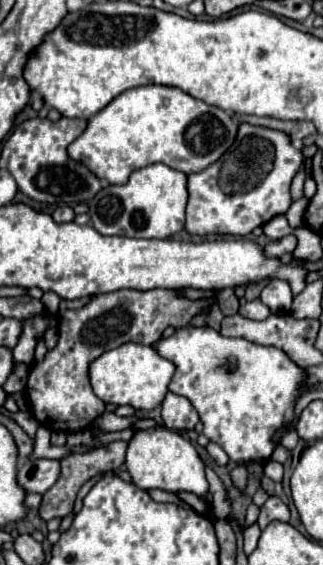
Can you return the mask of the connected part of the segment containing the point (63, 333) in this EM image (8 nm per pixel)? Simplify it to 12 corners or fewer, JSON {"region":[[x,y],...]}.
{"region":[[96,294],[58,322],[58,344],[26,384],[48,430],[104,412],[88,364],[126,342],[156,344],[216,296]]}

